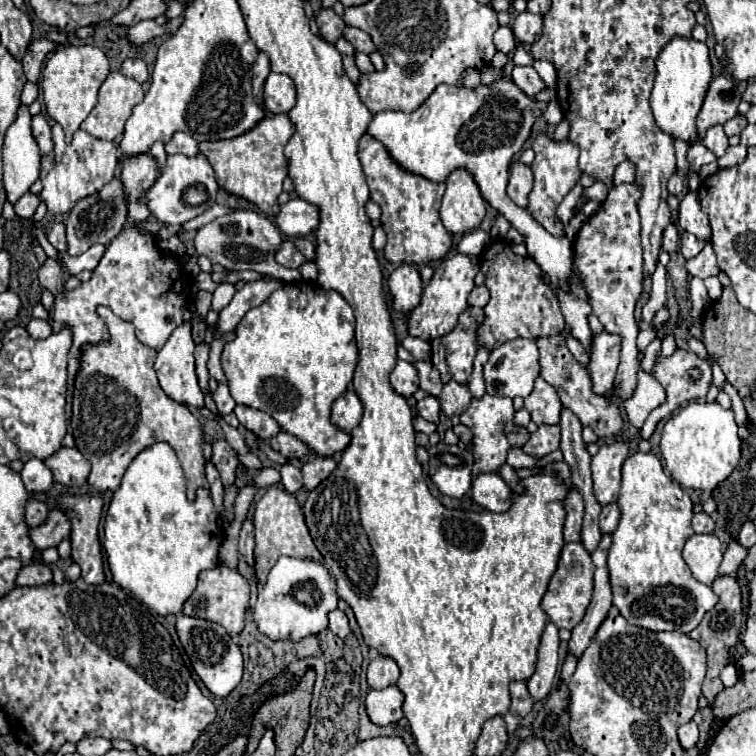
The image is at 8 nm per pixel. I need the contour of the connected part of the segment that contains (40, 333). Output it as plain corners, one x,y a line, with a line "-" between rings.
31,319
31,323
27,325
27,331
33,339
47,339
53,333
51,323
43,321
43,319

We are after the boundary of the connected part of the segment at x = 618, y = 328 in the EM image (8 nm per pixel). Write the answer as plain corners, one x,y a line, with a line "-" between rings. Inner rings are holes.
621,183
621,185
613,185
609,187
609,193
605,197
605,201
601,203
601,209
597,213
593,213
591,217
587,217
587,221
583,223
583,227
579,229
579,233
575,235
573,241
573,253
575,253
575,265
583,277
593,313
599,317
599,321
603,323
605,331
609,333
619,333
623,337
621,341
621,363
617,369
617,393
613,397
619,399
629,399
633,389
635,389
635,379
637,379
637,369
639,369
639,361
637,361
637,335
639,329
635,325
635,305
641,297
643,291
643,253
641,253
641,223
639,223
639,211
637,211
637,201
641,199
641,189
637,183

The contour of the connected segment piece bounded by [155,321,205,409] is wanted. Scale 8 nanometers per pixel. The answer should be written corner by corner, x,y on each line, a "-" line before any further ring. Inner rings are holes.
183,321
183,323
169,335
167,343
159,349
157,359
155,359
155,373
157,373
157,379
159,379
159,383
161,383
161,387
163,387
163,391
165,391
171,399
201,409
201,407
205,405
205,401
203,401
203,393
201,393
201,389
199,389
199,385
197,385
193,349
195,349
195,343
193,343
193,339
191,339
191,321

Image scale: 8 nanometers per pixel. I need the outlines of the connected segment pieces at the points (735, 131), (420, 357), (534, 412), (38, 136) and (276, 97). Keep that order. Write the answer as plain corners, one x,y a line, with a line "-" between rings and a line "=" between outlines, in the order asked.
735,115
735,117
729,119
723,127
725,127
725,133
731,137
731,135
741,135
741,131
745,129
745,125
747,125
745,117
743,117
743,115
=
405,337
401,343
417,361
429,361
431,359
431,345
423,339
413,339
413,337
=
537,377
533,391
525,397
525,409
531,413
531,421
537,425
559,425
561,401
557,391
541,377
=
35,115
31,127
33,127
33,137
35,137
35,141
37,141
39,147
41,147
41,153
43,153
43,155
51,153
51,149
53,149
53,139
51,139
51,127
49,127
47,119
45,119
43,115
=
269,73
263,89
263,105
267,113
289,113
295,105
295,85
289,75

